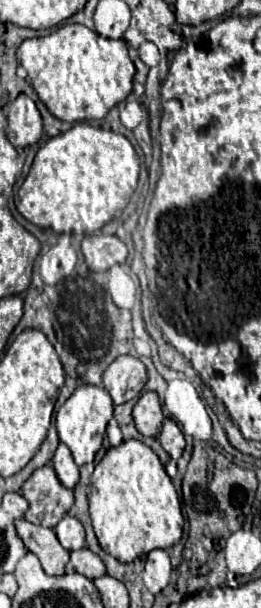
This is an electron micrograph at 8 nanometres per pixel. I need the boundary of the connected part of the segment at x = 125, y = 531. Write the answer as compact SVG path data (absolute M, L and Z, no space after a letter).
M138 440L110 448L94 468L89 494L89 514L100 548L122 564L148 552L178 544L182 538L181 500L158 456Z

